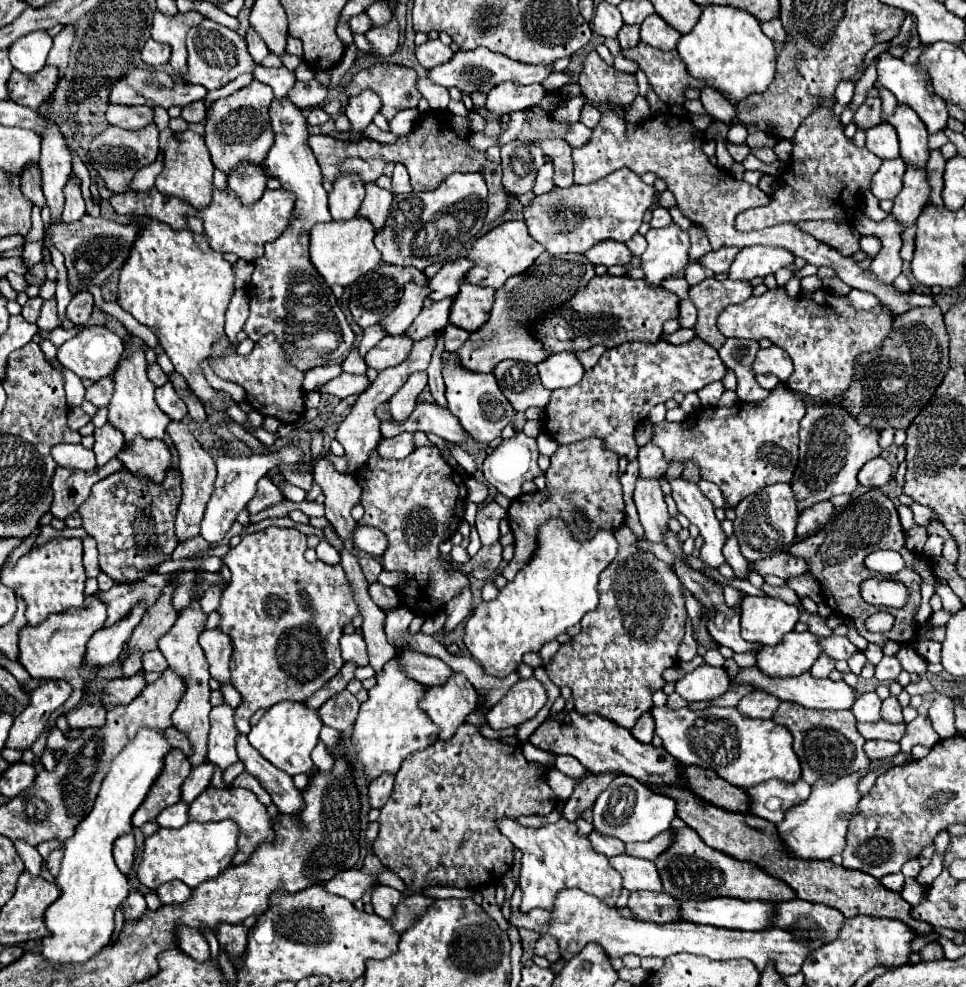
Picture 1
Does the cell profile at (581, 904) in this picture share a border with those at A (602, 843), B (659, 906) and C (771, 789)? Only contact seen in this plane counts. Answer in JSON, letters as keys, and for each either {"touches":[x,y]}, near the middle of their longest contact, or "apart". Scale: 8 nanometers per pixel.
{"A":"apart","B":{"touches":[656,922]},"C":"apart"}

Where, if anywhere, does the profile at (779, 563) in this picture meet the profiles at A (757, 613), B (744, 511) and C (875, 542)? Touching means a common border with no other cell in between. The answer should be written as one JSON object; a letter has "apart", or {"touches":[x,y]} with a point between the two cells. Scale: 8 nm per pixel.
{"A":"apart","B":{"touches":[770,556]},"C":{"touches":[800,558]}}

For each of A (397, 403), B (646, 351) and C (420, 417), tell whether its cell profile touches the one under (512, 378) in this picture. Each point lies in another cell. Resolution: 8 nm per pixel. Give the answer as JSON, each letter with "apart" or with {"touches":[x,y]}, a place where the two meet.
{"A":"apart","B":{"touches":[548,400]},"C":"apart"}

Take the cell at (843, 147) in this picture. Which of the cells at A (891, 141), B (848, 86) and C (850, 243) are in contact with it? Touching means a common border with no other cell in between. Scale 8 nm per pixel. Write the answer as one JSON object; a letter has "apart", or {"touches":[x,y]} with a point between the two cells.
{"A":{"touches":[873,153]},"B":{"touches":[834,114]},"C":{"touches":[826,220]}}

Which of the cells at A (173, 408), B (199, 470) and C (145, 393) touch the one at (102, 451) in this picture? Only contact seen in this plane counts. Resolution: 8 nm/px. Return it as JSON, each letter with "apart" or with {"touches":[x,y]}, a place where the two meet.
{"A":"apart","B":"apart","C":{"touches":[118,430]}}

